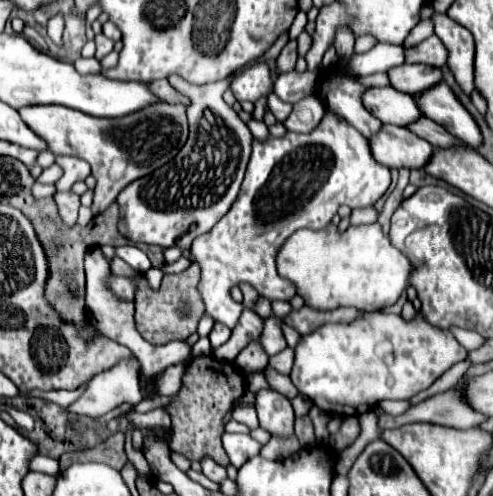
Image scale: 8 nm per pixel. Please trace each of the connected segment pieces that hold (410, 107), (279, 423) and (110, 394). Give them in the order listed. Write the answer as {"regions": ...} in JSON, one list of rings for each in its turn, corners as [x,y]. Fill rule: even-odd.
{"regions":[[[[370,87],[364,103],[372,115],[382,119],[382,123],[408,127],[422,117],[418,101],[412,95],[402,95],[394,87]]],[[[260,389],[256,393],[256,411],[260,425],[272,435],[294,433],[294,409],[290,401],[274,389]]],[[[130,355],[128,359],[120,359],[114,367],[98,373],[84,395],[70,405],[70,411],[76,415],[100,417],[110,413],[112,409],[128,403],[138,405],[144,397],[140,393],[140,361]]]]}

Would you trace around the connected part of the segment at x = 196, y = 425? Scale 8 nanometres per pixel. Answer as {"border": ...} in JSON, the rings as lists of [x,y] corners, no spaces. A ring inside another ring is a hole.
{"border":[[[214,357],[192,359],[190,371],[186,371],[186,379],[182,381],[182,389],[178,391],[178,399],[168,405],[174,427],[172,449],[190,461],[202,461],[204,457],[210,457],[218,465],[228,467],[230,461],[224,449],[220,449],[220,437],[224,433],[226,413],[242,395],[244,379],[238,375],[238,371],[234,371],[232,363],[218,363],[218,359]]]}

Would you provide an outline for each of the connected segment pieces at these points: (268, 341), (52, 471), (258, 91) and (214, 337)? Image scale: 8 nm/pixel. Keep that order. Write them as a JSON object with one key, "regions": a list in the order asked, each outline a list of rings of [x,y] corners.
{"regions":[[[[270,317],[264,321],[264,333],[260,335],[258,343],[262,345],[262,349],[266,351],[268,357],[280,353],[282,349],[286,349],[286,339],[282,335],[282,329],[280,329],[280,321]]],[[[36,455],[30,461],[30,471],[40,471],[40,473],[46,473],[46,475],[58,475],[60,465],[58,465],[56,459],[50,459],[46,455]]],[[[254,63],[232,77],[230,89],[238,101],[256,101],[272,91],[270,69],[264,63]]],[[[216,323],[214,325],[214,329],[212,329],[212,333],[210,333],[210,343],[212,343],[212,347],[218,347],[218,345],[222,345],[222,343],[226,343],[228,339],[230,339],[230,329],[228,327],[222,327],[222,323]]]]}

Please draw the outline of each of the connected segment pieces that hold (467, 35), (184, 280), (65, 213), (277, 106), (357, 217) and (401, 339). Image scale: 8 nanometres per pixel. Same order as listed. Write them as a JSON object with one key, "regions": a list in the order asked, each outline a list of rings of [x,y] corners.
{"regions":[[[[434,13],[434,33],[448,49],[448,67],[460,87],[470,93],[474,89],[474,39],[468,29],[452,21],[446,13]]],[[[114,257],[110,263],[110,269],[116,275],[133,275],[138,283],[138,291],[134,299],[135,322],[138,325],[138,333],[152,345],[164,345],[172,339],[184,339],[192,335],[198,327],[198,321],[202,317],[202,299],[198,299],[198,267],[190,267],[184,273],[178,275],[164,275],[162,285],[158,291],[152,291],[148,287],[146,277],[134,271],[128,263],[122,263],[122,259]]],[[[72,191],[68,193],[56,193],[54,195],[54,203],[58,207],[58,213],[62,217],[62,223],[66,227],[72,227],[76,223],[78,217],[78,207],[80,207],[80,197],[74,195]]],[[[272,93],[272,95],[268,97],[268,109],[274,113],[274,117],[276,117],[278,121],[286,121],[288,115],[290,115],[290,111],[292,111],[292,105],[286,103],[286,101],[282,101],[282,99],[278,99],[278,97]]],[[[374,207],[366,209],[354,209],[350,215],[350,225],[368,225],[378,219],[378,211]]],[[[382,311],[366,313],[366,319],[358,319],[358,323],[350,325],[326,323],[318,327],[318,331],[302,337],[294,351],[296,361],[290,379],[296,385],[296,389],[312,397],[314,405],[318,405],[322,411],[338,415],[362,415],[384,399],[412,399],[416,393],[428,389],[454,363],[466,359],[468,353],[452,337],[450,331],[430,327],[420,313],[414,321],[406,323],[400,315]]]]}

